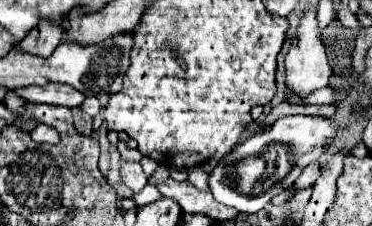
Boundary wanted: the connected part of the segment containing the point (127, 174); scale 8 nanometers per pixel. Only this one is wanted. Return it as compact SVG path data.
M122 162L120 164L120 174L122 174L122 182L132 190L132 192L140 192L148 178L142 172L142 166L138 162Z

